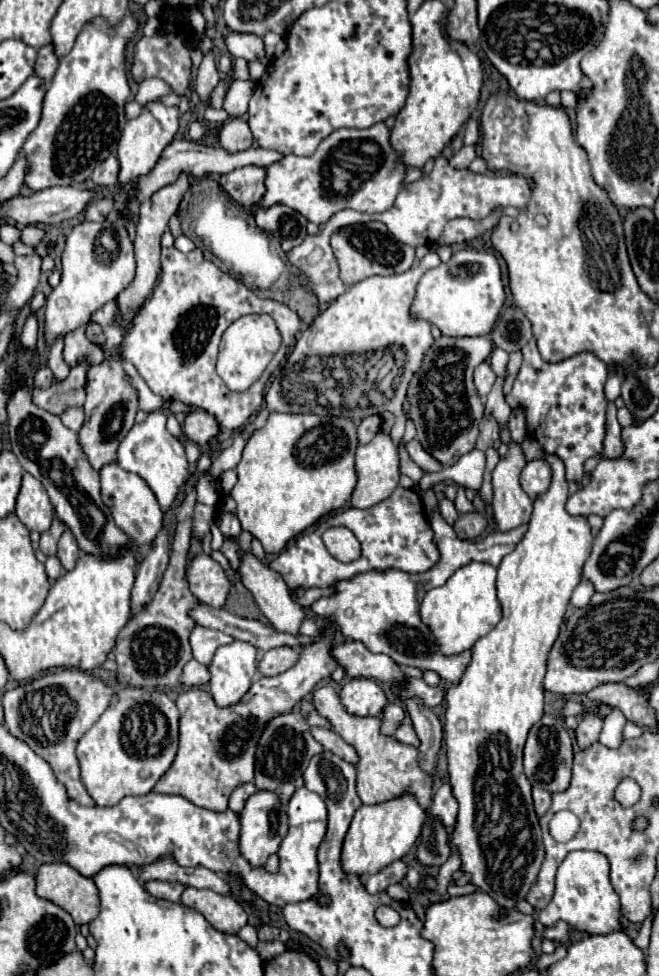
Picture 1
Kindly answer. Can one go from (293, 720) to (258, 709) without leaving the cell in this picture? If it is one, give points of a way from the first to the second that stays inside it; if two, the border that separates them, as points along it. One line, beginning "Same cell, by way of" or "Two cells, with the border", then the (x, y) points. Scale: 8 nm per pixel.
Two cells, with the border (253, 782), (255, 750), (261, 730), (264, 730), (264, 727), (272, 717), (280, 713), (287, 713), (289, 710), (292, 710), (294, 705), (300, 703)

